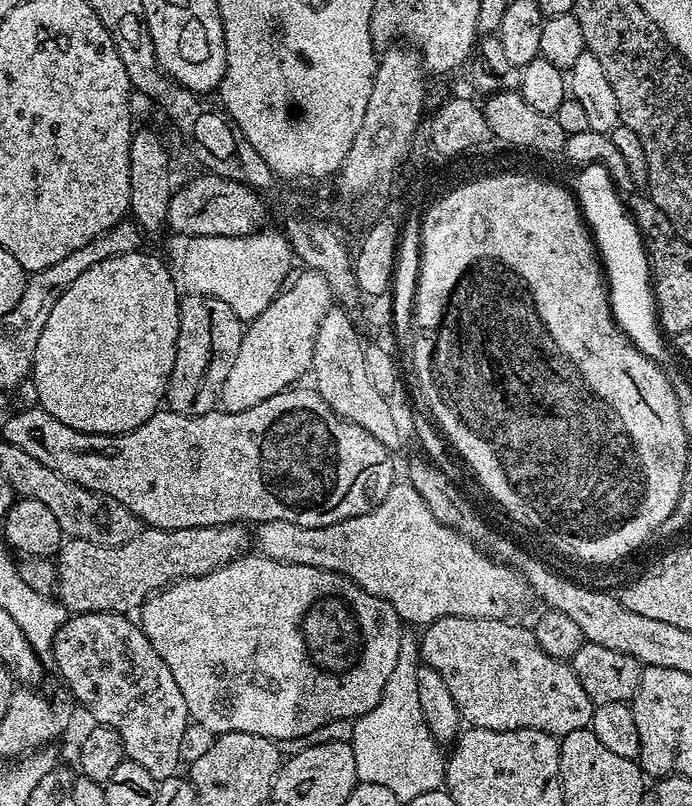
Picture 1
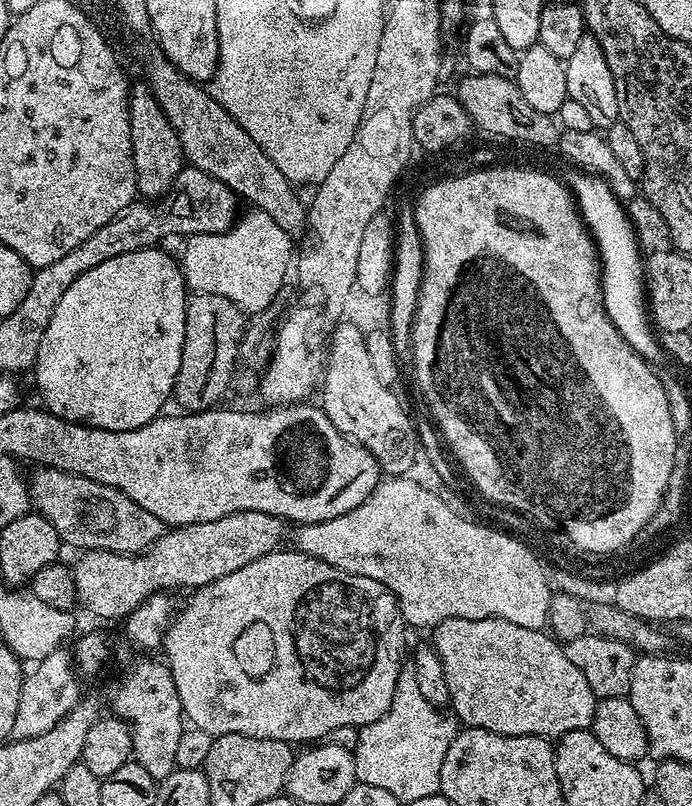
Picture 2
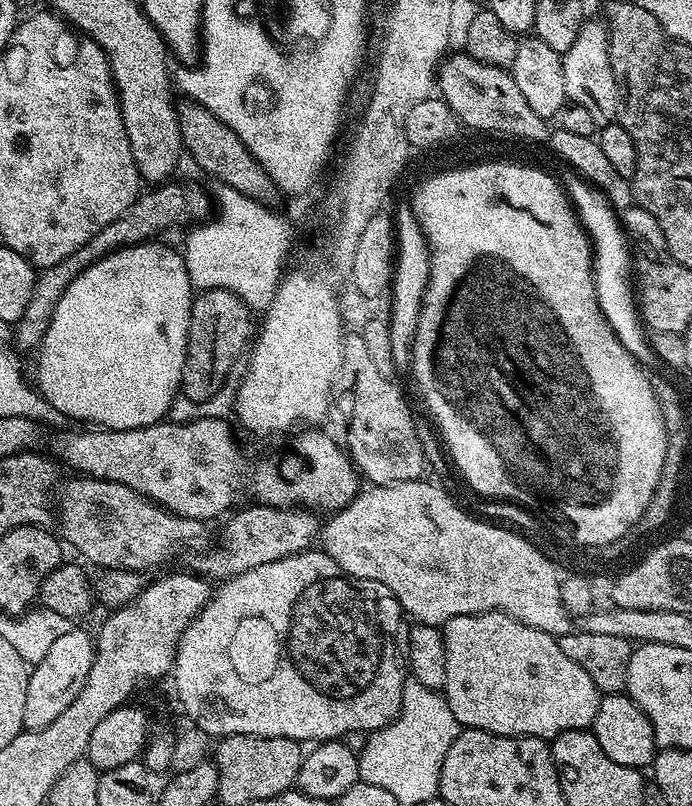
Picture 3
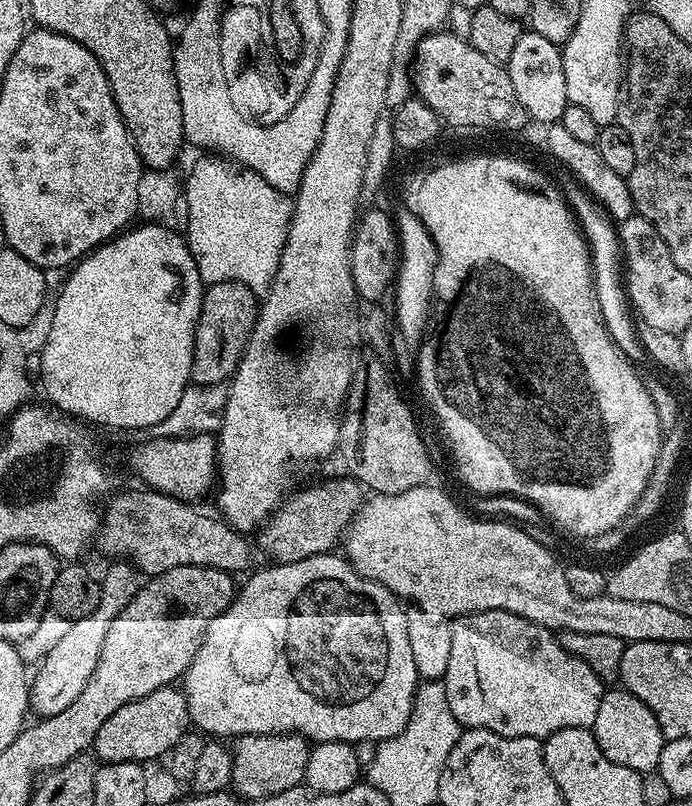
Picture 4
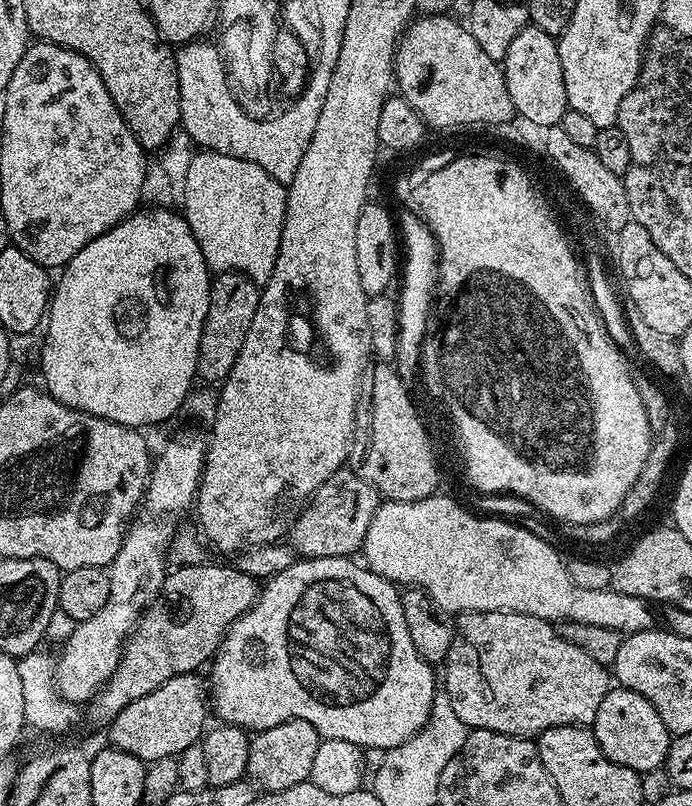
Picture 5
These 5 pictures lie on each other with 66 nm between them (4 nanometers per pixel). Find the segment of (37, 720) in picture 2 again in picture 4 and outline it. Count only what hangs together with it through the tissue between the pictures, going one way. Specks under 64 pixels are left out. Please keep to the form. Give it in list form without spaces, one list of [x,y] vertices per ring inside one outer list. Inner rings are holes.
[[[112,562],[109,564],[112,565],[109,566],[108,573],[100,580],[98,610],[94,610],[94,614],[90,614],[86,618],[73,620],[67,635],[64,635],[63,639],[56,643],[54,650],[50,650],[39,662],[36,668],[37,672],[34,672],[31,677],[30,708],[33,713],[37,712],[37,717],[62,714],[62,710],[66,710],[66,706],[70,706],[70,702],[74,702],[74,698],[78,698],[78,694],[82,694],[82,686],[86,686],[86,682],[90,682],[90,674],[94,674],[94,666],[98,666],[98,658],[102,654],[102,642],[106,642],[106,630],[110,630],[110,622],[114,622],[114,618],[118,618],[118,614],[122,614],[124,607],[134,598],[134,594],[141,586],[141,573],[131,563]]]

